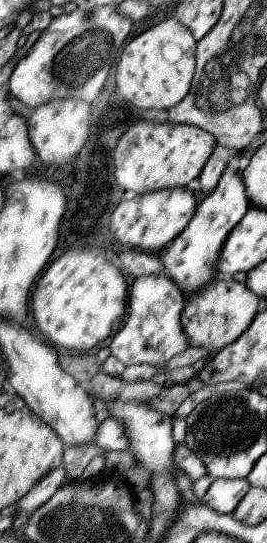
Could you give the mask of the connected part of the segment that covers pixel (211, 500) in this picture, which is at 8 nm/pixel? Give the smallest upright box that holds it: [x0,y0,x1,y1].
[202,479,250,515]

